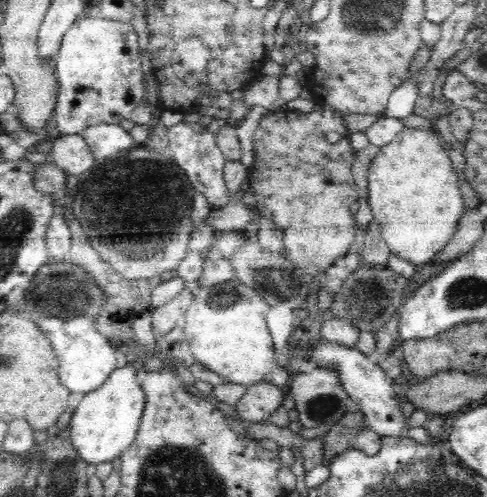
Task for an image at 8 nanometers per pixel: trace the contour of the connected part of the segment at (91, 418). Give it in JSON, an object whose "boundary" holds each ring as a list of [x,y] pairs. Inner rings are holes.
{"boundary":[[[131,359],[126,365],[116,367],[96,390],[87,392],[75,408],[69,422],[69,440],[86,463],[98,465],[112,461],[134,442],[146,404],[144,389],[136,383],[137,371]]]}

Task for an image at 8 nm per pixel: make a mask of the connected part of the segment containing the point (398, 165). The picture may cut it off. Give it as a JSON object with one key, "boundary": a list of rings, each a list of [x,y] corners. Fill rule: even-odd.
{"boundary":[[[404,127],[394,140],[380,149],[369,166],[366,201],[374,219],[382,228],[382,238],[389,247],[390,253],[414,264],[422,265],[432,262],[438,252],[446,248],[452,235],[456,234],[458,222],[466,212],[457,172],[446,151],[446,146],[440,142],[432,130]]]}

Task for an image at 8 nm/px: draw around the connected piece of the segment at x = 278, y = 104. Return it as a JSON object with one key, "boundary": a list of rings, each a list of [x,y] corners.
{"boundary":[[[268,75],[263,81],[258,81],[246,88],[241,100],[248,107],[260,106],[268,111],[282,111],[286,103],[280,96],[280,79],[282,75]]]}

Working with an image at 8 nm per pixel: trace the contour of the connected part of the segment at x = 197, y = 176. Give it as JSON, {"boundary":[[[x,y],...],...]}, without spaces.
{"boundary":[[[178,123],[167,130],[169,138],[168,153],[174,162],[187,174],[193,189],[200,192],[208,203],[216,209],[221,206],[228,206],[230,192],[226,188],[226,182],[222,177],[222,170],[226,164],[227,158],[220,151],[218,143],[213,133],[210,133],[207,127],[199,123]]]}

